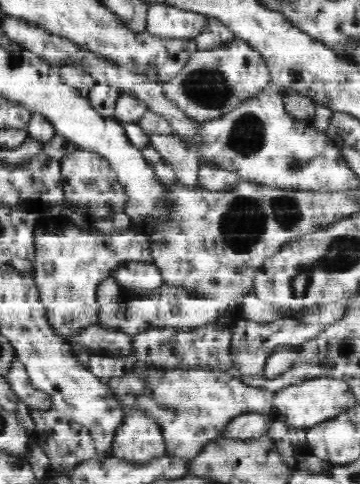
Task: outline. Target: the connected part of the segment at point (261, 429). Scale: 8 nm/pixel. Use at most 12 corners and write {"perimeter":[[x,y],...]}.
{"perimeter":[[247,412],[229,421],[221,437],[268,436],[273,416]]}

